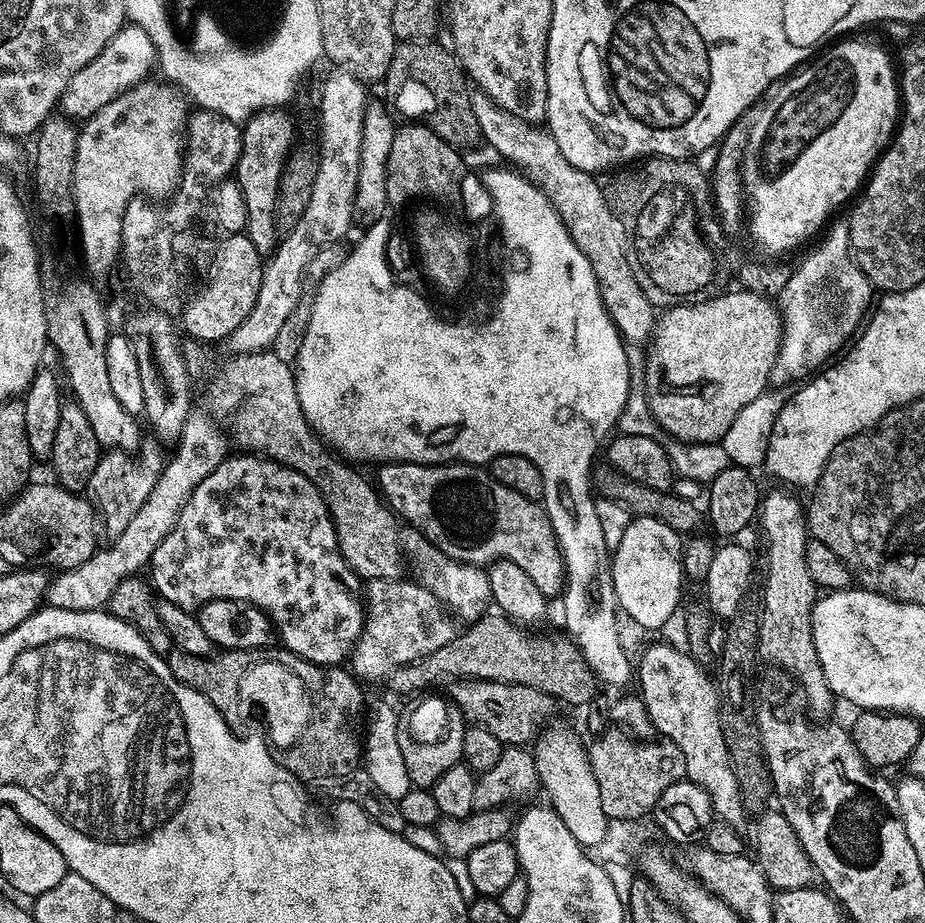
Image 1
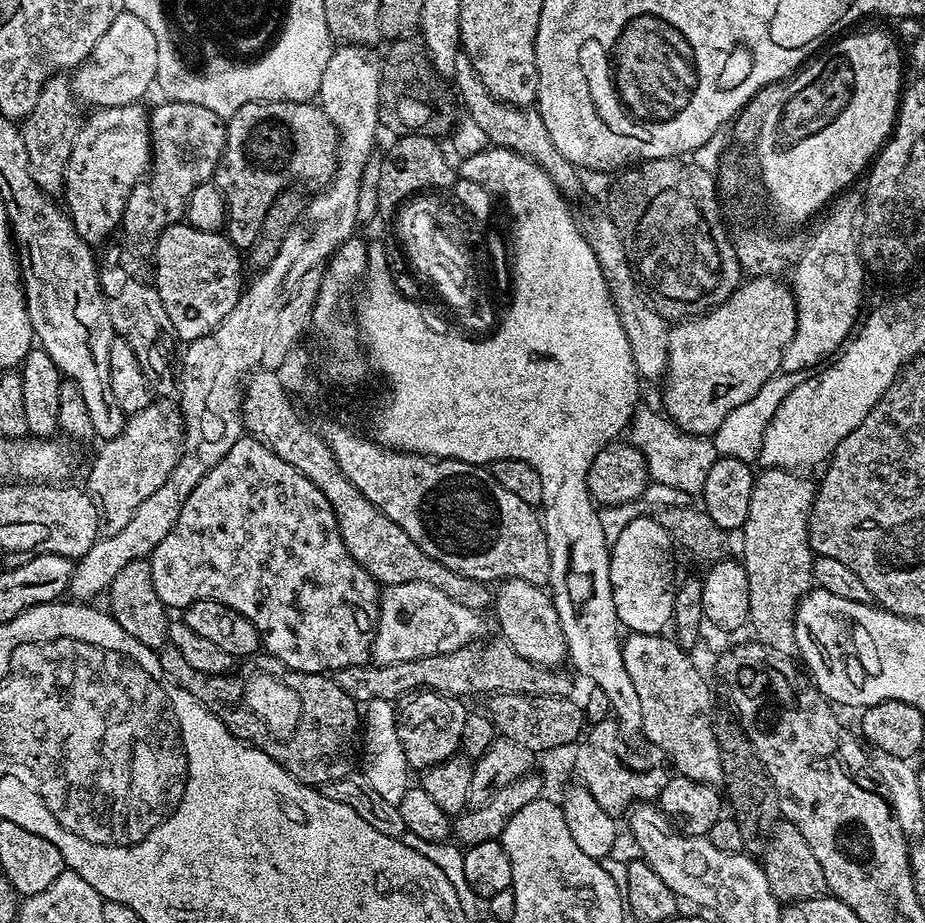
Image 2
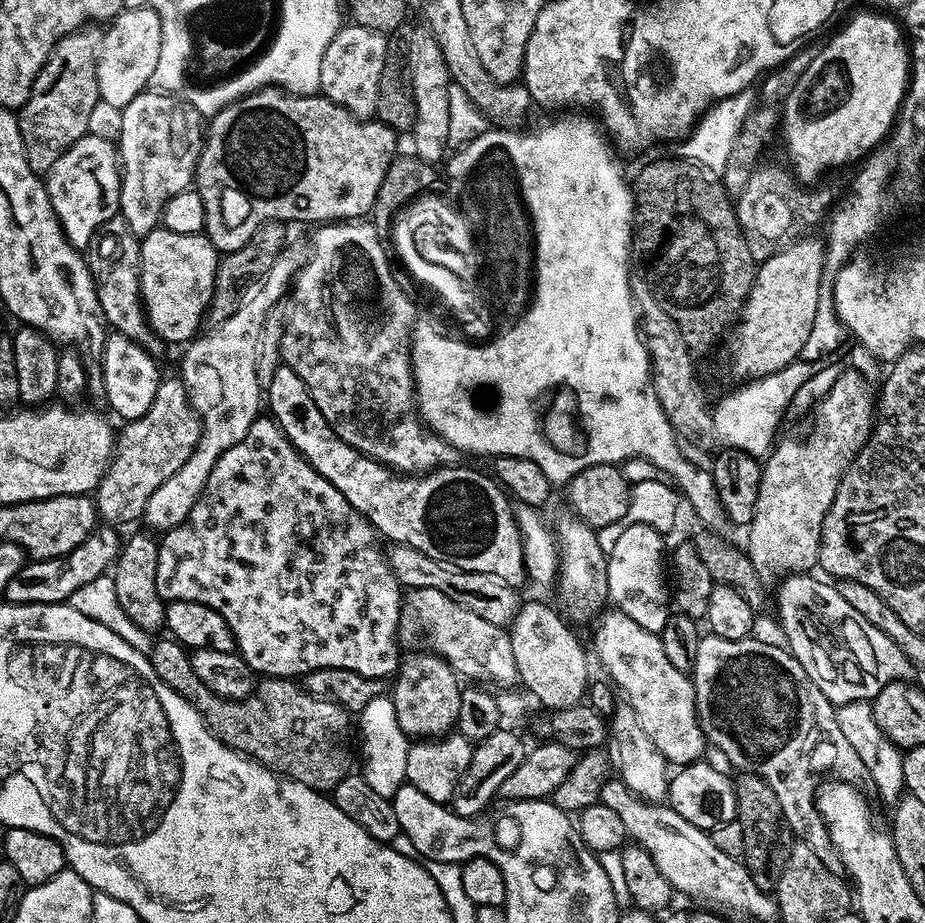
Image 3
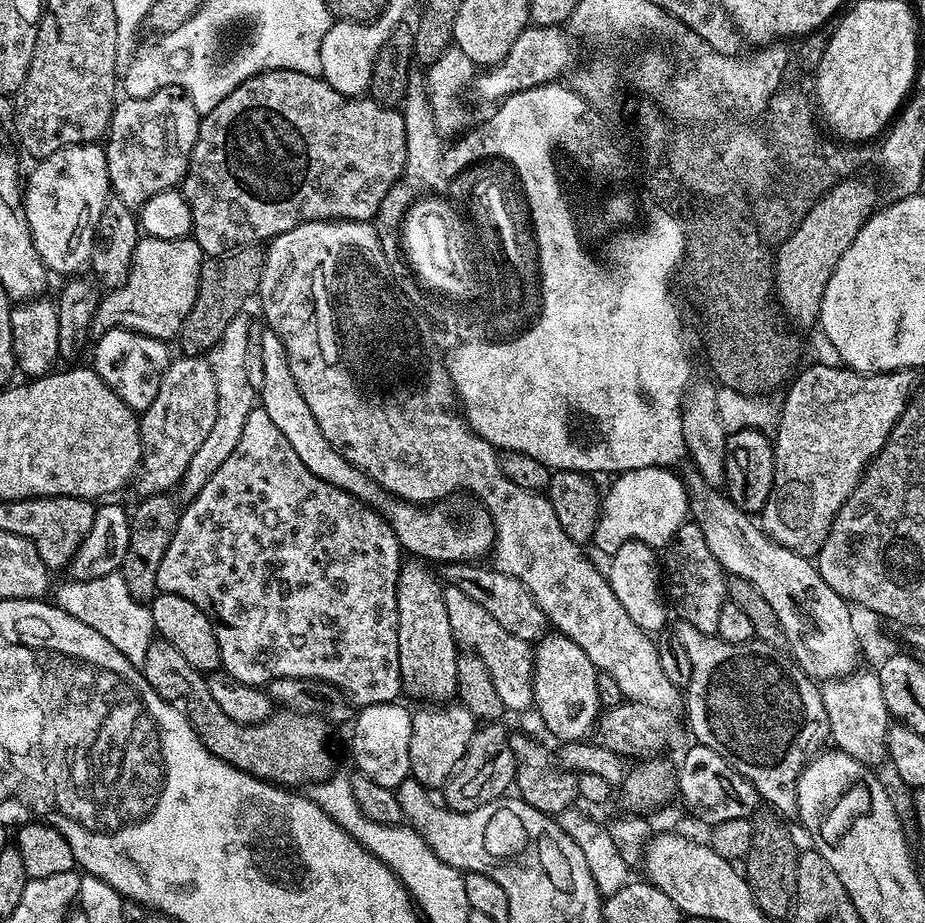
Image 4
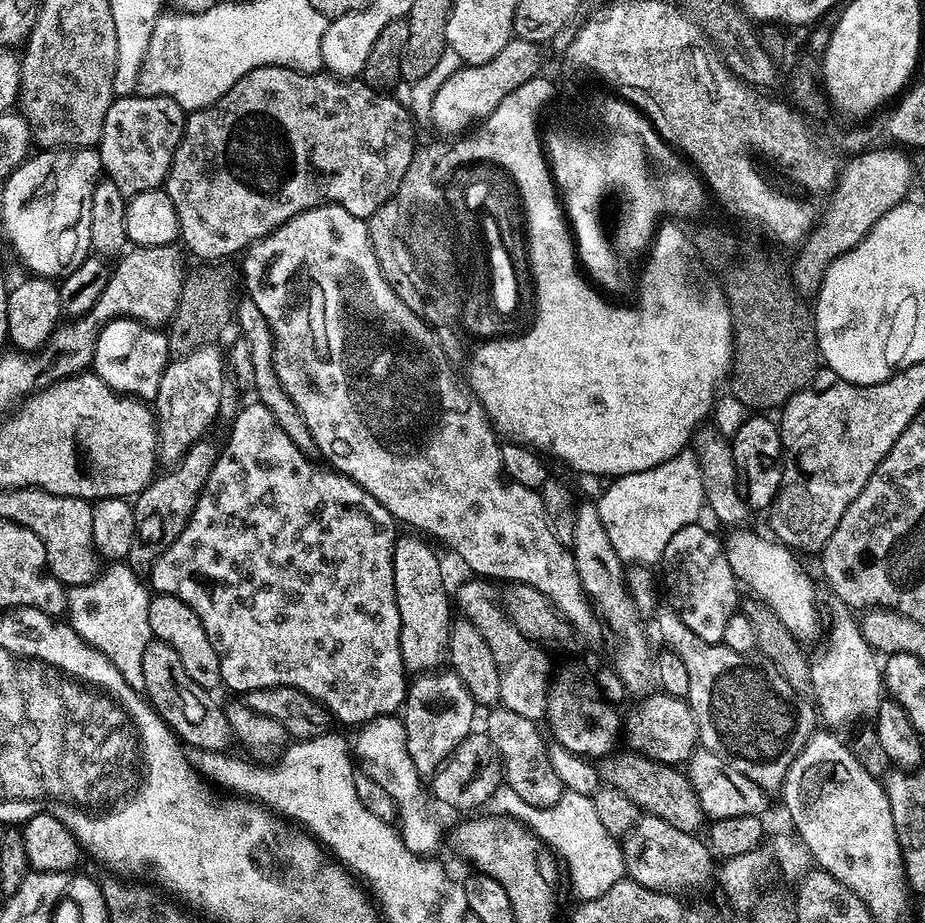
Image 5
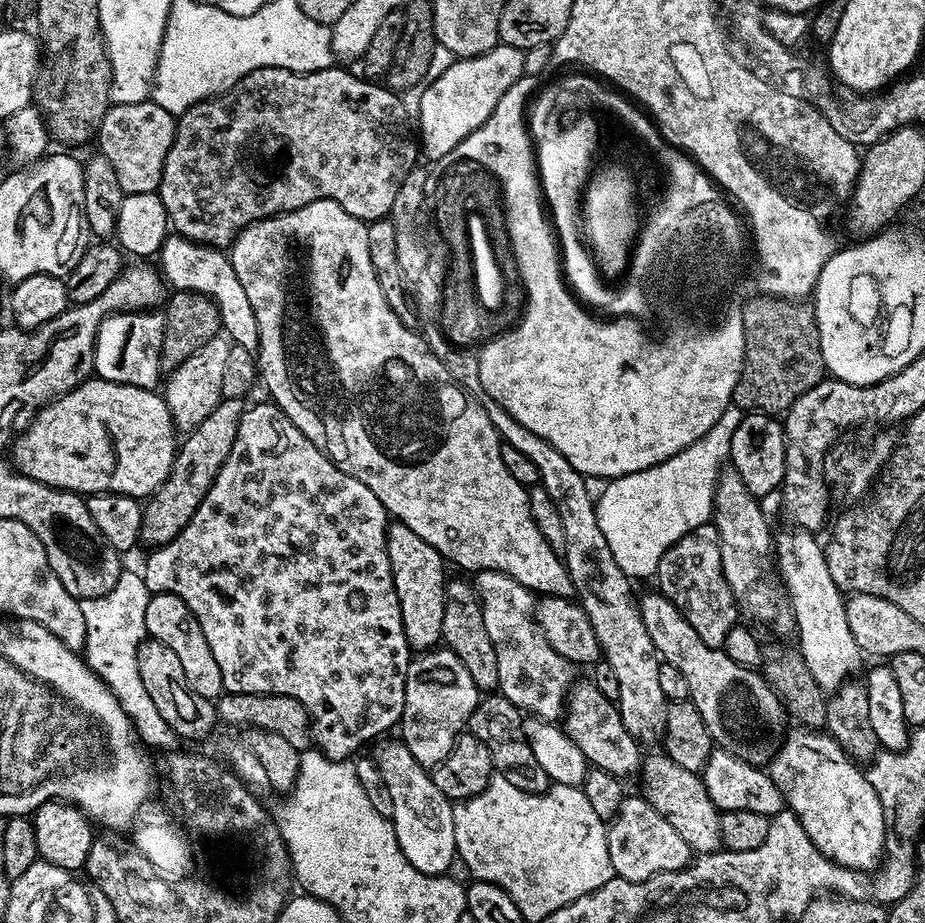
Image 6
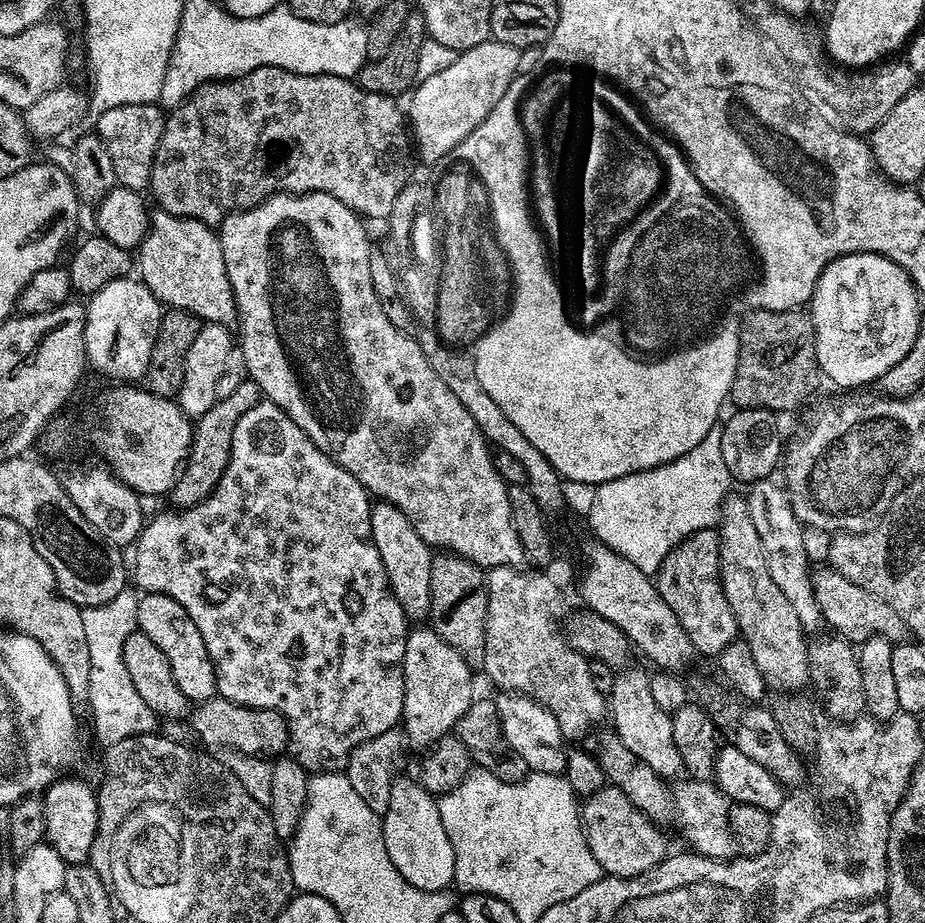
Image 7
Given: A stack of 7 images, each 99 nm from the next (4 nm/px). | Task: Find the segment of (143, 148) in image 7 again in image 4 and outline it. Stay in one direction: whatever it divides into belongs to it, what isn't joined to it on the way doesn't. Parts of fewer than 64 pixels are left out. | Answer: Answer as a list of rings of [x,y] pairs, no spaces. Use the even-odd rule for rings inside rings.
[[[161,90],[161,91],[155,92],[155,93],[153,94],[153,96],[147,96],[146,98],[138,98],[137,100],[130,100],[130,99],[127,99],[127,98],[121,99],[121,100],[119,101],[119,103],[117,103],[117,104],[115,105],[114,111],[113,111],[113,113],[112,113],[112,120],[111,120],[111,122],[108,124],[108,131],[107,131],[107,133],[106,133],[106,141],[108,140],[108,144],[106,143],[106,147],[104,148],[104,153],[106,154],[106,162],[108,163],[108,167],[109,167],[109,169],[108,169],[108,182],[109,182],[111,191],[114,193],[114,196],[115,196],[116,198],[120,199],[122,202],[124,202],[124,203],[126,204],[126,206],[128,206],[129,208],[131,208],[131,209],[133,209],[133,210],[138,210],[141,206],[144,205],[144,201],[145,201],[145,200],[148,200],[149,198],[151,198],[151,196],[153,196],[154,194],[158,194],[159,192],[167,192],[167,191],[169,191],[169,189],[171,189],[173,186],[179,185],[179,184],[181,183],[181,180],[182,180],[181,173],[180,173],[179,171],[178,171],[177,173],[176,173],[176,172],[172,172],[172,164],[171,164],[171,162],[168,161],[168,160],[163,160],[163,156],[176,156],[176,155],[179,154],[180,148],[179,148],[179,146],[176,145],[176,144],[168,144],[168,140],[176,140],[176,139],[178,139],[179,136],[183,134],[183,132],[188,132],[188,136],[189,136],[189,137],[195,138],[196,135],[198,134],[198,130],[200,129],[200,122],[201,122],[201,117],[200,117],[200,116],[196,113],[196,111],[194,110],[194,106],[192,105],[192,101],[188,99],[187,95],[184,95],[184,94],[177,94],[175,91],[172,91],[172,90]],[[144,120],[148,120],[149,126],[152,127],[154,131],[156,131],[156,133],[154,133],[153,136],[150,137],[149,140],[148,140],[148,152],[149,152],[150,155],[153,156],[152,164],[148,164],[148,156],[147,156],[147,154],[144,153],[144,152],[140,152],[140,151],[142,151],[143,148],[144,148]],[[135,152],[140,152],[140,153],[138,153],[137,156],[133,158],[133,160],[132,160],[132,165],[120,164],[120,163],[123,162],[124,159],[127,158],[127,156],[132,156],[132,155],[135,154]]]

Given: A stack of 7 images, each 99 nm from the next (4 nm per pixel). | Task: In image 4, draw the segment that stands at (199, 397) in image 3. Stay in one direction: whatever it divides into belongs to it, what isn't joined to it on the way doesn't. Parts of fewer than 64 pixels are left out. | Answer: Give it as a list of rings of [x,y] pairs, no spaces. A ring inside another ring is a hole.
[[[241,314],[232,319],[226,326],[222,338],[206,353],[217,387],[217,418],[210,434],[195,451],[194,458],[190,459],[190,464],[186,466],[185,474],[179,482],[178,492],[181,501],[187,502],[195,498],[202,490],[202,486],[210,482],[210,474],[214,474],[214,470],[218,470],[218,466],[222,466],[222,462],[226,462],[226,458],[234,454],[234,446],[238,446],[238,438],[242,438],[242,426],[246,426],[246,418],[257,403],[257,389],[250,386],[250,374],[246,374],[246,358],[250,351],[248,335],[253,327],[246,317],[247,315]]]

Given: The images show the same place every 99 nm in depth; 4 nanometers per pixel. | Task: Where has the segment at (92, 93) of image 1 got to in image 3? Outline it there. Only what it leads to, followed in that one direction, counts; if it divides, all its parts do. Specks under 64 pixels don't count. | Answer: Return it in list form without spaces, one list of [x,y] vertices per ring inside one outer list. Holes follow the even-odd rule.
[[[124,7],[107,25],[96,49],[96,77],[101,101],[115,110],[123,110],[149,87],[150,76],[158,63],[162,47],[162,22],[152,7]]]

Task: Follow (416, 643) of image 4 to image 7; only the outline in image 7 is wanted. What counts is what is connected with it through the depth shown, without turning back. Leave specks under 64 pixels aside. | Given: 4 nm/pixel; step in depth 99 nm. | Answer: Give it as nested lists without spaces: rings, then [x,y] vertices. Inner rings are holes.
[[[373,503],[370,524],[372,541],[378,546],[378,554],[384,563],[394,598],[398,598],[398,606],[402,606],[409,621],[427,621],[432,611],[433,549],[420,537],[418,530],[414,530],[410,518],[406,518],[406,514],[393,504]]]

